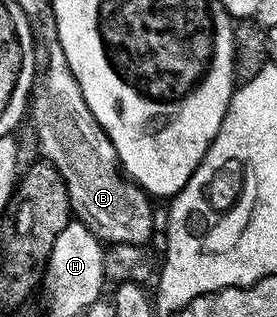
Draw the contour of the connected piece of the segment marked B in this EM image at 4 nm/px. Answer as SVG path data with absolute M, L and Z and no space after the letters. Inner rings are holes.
M56 41L50 42L49 52L43 55L43 70L39 82L31 95L31 119L37 130L37 147L41 150L40 158L46 163L55 165L67 185L69 204L76 222L87 225L96 239L102 244L139 243L148 244L153 235L153 207L150 196L138 187L124 171L117 160L115 145L111 145L111 137L95 121L91 109L87 109L87 101L83 101L83 89L79 89L79 81L71 73L67 65L67 57L63 57L63 49Z

